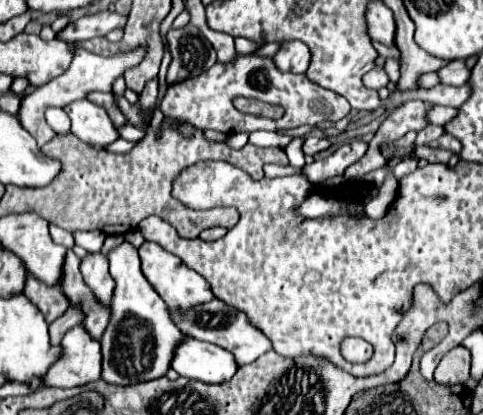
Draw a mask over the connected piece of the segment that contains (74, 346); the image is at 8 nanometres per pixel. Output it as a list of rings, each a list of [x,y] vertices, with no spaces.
[[[73,327],[63,337],[63,359],[47,373],[49,387],[75,387],[101,379],[101,343],[87,335],[85,327]]]

